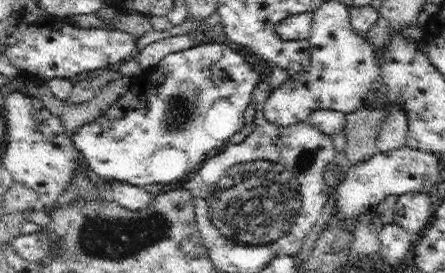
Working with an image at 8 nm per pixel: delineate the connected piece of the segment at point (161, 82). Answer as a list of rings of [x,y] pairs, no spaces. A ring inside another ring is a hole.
[[[199,42],[191,47],[191,49],[184,49],[180,52],[166,55],[159,63],[143,69],[139,75],[134,76],[131,81],[132,91],[127,91],[126,95],[119,97],[98,119],[83,125],[73,133],[72,140],[74,146],[80,151],[81,160],[91,168],[91,171],[93,170],[97,175],[106,179],[118,179],[133,185],[149,185],[149,183],[175,185],[177,181],[188,179],[207,158],[213,157],[223,150],[231,137],[246,125],[243,113],[245,113],[247,105],[251,103],[253,90],[261,79],[262,77],[259,75],[259,72],[251,67],[251,64],[245,60],[244,56],[241,56],[241,54],[230,47],[229,43]]]

